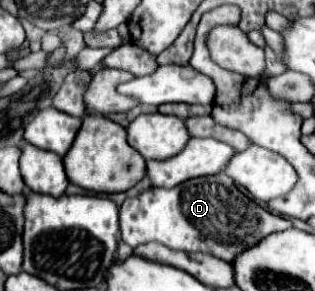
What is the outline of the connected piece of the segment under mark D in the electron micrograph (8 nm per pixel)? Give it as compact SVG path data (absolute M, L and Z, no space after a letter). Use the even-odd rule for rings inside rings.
M223 172L215 174L215 176L191 178L191 180L177 184L173 188L151 188L151 190L141 192L135 198L127 198L119 208L119 224L121 224L121 240L125 244L129 244L131 248L135 248L139 244L147 244L147 242L159 242L171 250L213 254L225 262L233 262L241 252L253 248L269 234L293 228L291 220L271 214L269 210L265 210L263 206L259 206L251 198L247 198L231 182L231 178L225 176Z

